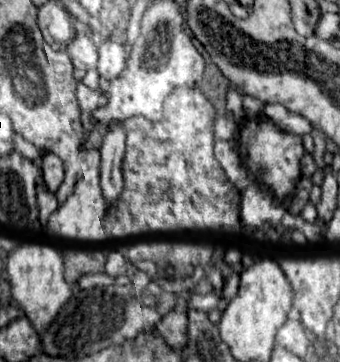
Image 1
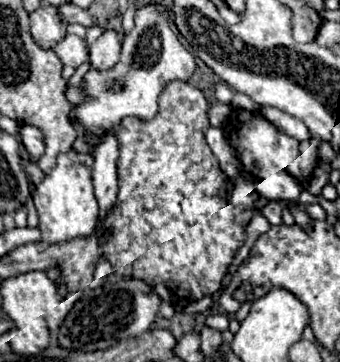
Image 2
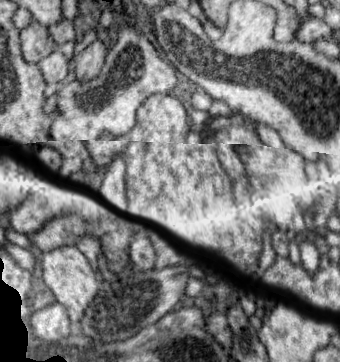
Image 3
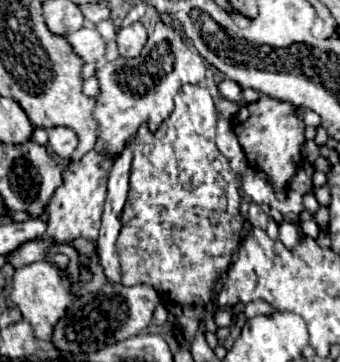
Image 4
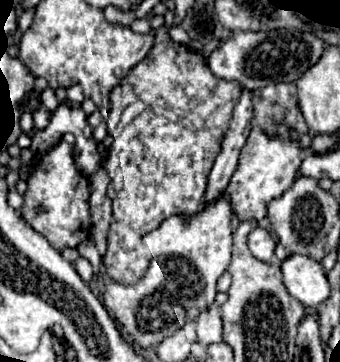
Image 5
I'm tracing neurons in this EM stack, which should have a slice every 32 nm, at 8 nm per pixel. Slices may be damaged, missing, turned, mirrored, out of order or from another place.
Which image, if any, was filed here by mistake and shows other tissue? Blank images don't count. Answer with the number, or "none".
none

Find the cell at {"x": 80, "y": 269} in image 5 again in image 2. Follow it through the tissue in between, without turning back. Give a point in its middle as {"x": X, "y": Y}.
{"x": 224, "y": 93}

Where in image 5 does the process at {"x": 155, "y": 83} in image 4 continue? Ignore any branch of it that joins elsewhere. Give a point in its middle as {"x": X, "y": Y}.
{"x": 178, "y": 264}

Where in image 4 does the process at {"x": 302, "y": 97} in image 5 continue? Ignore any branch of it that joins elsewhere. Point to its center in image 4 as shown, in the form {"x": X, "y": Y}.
{"x": 37, "y": 290}

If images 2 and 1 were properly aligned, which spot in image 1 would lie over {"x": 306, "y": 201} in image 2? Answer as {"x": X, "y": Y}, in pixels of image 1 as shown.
{"x": 287, "y": 227}

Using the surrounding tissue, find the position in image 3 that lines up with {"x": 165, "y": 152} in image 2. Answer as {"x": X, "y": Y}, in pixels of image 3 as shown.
{"x": 173, "y": 163}

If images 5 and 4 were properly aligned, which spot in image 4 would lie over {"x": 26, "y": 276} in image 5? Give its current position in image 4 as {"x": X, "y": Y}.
{"x": 292, "y": 59}

